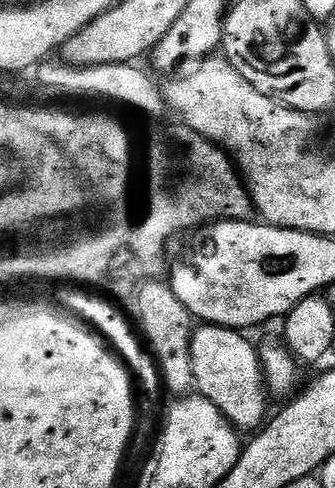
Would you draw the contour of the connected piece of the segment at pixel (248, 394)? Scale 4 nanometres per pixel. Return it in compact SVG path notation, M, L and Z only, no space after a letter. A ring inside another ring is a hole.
M202 324L190 337L192 348L192 372L197 393L212 400L216 408L239 431L254 432L267 421L266 398L268 387L262 372L259 347L253 346L240 330L229 330L227 326Z

